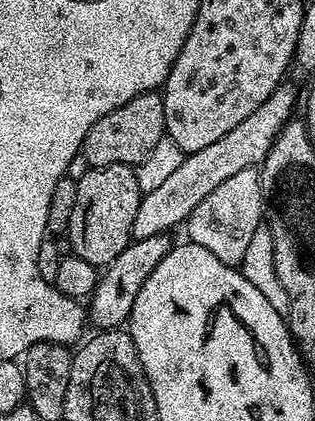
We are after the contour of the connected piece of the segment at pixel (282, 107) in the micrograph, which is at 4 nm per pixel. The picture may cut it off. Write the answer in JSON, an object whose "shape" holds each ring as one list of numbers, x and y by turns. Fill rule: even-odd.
{"shape":[[289,82,279,84,236,130,228,130,220,142,212,142,212,146,204,146,204,150,196,150,183,155,180,166,176,166,173,172,157,190,145,193,136,210,136,220,132,222,131,237,135,240,140,238,152,238,169,233,169,228,185,225,189,220,192,210,220,186,220,182,232,178,232,174,237,174,239,170,258,168,262,161,266,159,268,150,272,150,272,144,284,130,286,124,290,123,295,115,294,103,298,96,294,93,294,88],[294,112,294,113,293,113]]}

